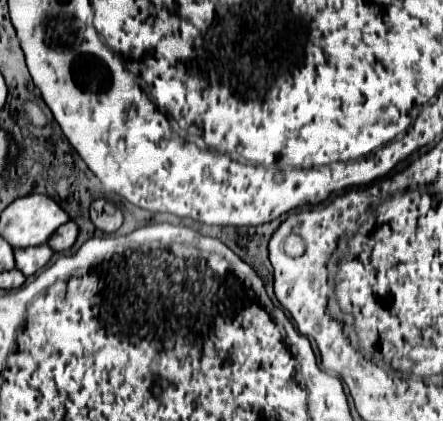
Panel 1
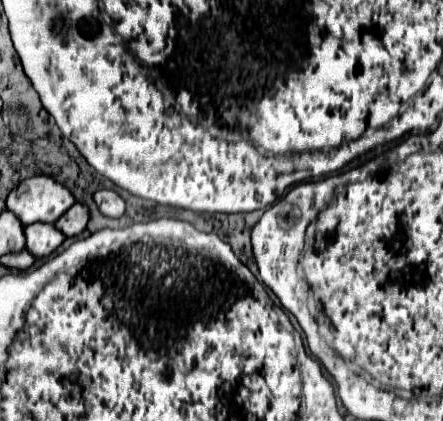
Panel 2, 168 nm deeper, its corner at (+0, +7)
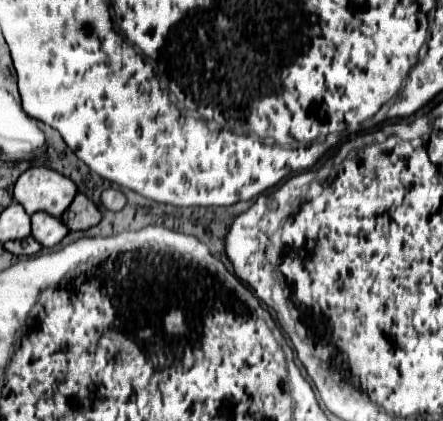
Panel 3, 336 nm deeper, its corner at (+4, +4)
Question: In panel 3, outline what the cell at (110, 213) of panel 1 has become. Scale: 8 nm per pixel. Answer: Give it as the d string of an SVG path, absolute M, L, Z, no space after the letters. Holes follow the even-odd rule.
M107 189L107 191L103 191L101 201L103 201L103 205L105 205L107 209L119 211L119 209L123 209L123 205L125 205L127 199L125 199L125 195L123 195L119 189Z

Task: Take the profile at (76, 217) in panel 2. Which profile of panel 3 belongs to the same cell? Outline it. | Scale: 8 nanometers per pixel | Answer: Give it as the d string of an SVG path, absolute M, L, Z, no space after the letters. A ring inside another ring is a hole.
M77 193L77 197L73 199L73 203L63 213L61 219L71 231L81 231L81 229L89 229L97 225L101 221L101 211L87 195Z

